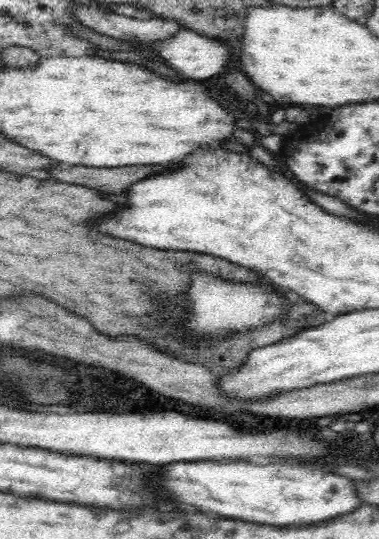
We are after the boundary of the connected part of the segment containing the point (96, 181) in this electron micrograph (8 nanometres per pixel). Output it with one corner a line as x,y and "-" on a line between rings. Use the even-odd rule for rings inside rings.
130,165
130,167
110,167
110,169
98,169
98,167
70,167
70,169
56,169
56,173
48,171
49,179
64,181
70,185
82,185
96,191
106,193
122,193
132,183
140,181
142,177
168,171
170,165

